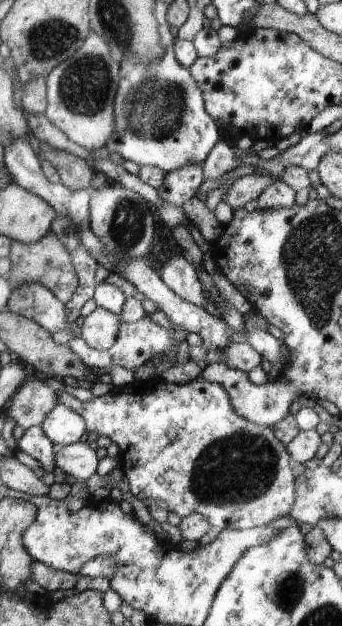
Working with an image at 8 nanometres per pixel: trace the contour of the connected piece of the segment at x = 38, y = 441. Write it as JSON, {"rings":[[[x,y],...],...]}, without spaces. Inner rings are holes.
{"rings":[[[41,426],[30,427],[26,429],[24,435],[17,441],[18,449],[34,457],[43,471],[53,472],[55,468],[54,447],[55,445],[46,437]]]}

